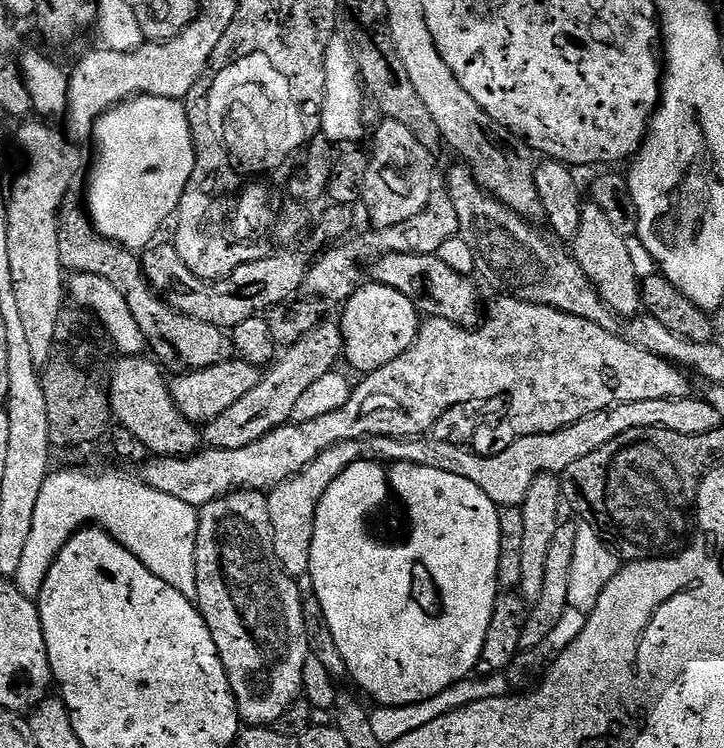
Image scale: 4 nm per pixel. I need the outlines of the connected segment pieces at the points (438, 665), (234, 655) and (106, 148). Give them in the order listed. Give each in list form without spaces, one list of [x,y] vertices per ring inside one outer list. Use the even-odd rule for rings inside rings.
[[[394,464],[392,469],[396,471],[396,492],[400,492],[400,496],[404,496],[404,500],[408,500],[408,512],[412,512],[412,532],[393,532],[382,534],[314,534],[314,542],[310,546],[310,566],[307,573],[312,576],[313,590],[318,602],[322,606],[322,614],[326,618],[326,622],[330,626],[330,634],[334,634],[334,643],[338,645],[338,654],[342,654],[342,662],[346,662],[348,667],[348,676],[356,679],[356,684],[368,696],[376,699],[377,705],[389,708],[390,706],[410,706],[414,702],[426,702],[430,698],[434,698],[434,694],[442,694],[442,690],[446,690],[450,686],[454,686],[459,680],[469,679],[477,671],[480,655],[482,654],[482,646],[486,642],[486,630],[490,630],[490,618],[494,614],[494,606],[496,598],[501,591],[498,582],[498,554],[500,553],[500,531],[498,530],[498,522],[500,521],[500,508],[486,494],[482,494],[482,490],[478,486],[474,486],[474,482],[470,482],[466,478],[462,478],[458,474],[446,474],[446,470],[430,470],[426,466],[418,466],[417,464]],[[313,544],[380,544],[380,546],[313,546]]]
[[[241,490],[231,492],[228,496],[220,496],[210,502],[205,508],[199,509],[198,538],[196,539],[196,599],[200,613],[204,616],[206,626],[210,630],[210,638],[214,638],[214,646],[218,646],[218,658],[222,658],[222,666],[226,670],[226,678],[232,687],[236,699],[236,709],[240,712],[240,719],[248,726],[274,726],[290,710],[296,700],[301,699],[304,691],[302,670],[306,666],[308,639],[306,638],[306,622],[304,621],[305,597],[301,596],[293,576],[286,574],[286,570],[278,562],[278,554],[274,554],[274,530],[270,522],[270,506],[268,497],[260,490]]]
[[[136,96],[105,112],[92,130],[96,161],[88,176],[86,211],[98,234],[129,250],[144,250],[157,239],[160,227],[177,215],[179,200],[194,171],[195,146],[185,105],[161,96]]]

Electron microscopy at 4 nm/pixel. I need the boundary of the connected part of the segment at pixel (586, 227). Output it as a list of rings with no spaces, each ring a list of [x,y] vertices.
[[[585,203],[582,210],[582,226],[578,226],[578,234],[570,241],[570,254],[582,266],[582,274],[598,290],[602,302],[617,318],[635,318],[641,315],[640,299],[641,273],[636,273],[636,260],[628,249],[629,241],[618,230],[614,230],[614,222],[602,214],[596,204]]]

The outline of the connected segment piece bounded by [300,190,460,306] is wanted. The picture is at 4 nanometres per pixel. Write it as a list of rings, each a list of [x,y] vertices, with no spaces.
[[[434,190],[422,214],[414,214],[414,218],[408,218],[398,226],[372,228],[365,236],[353,235],[347,242],[329,247],[332,249],[317,264],[315,261],[309,267],[300,292],[310,300],[343,306],[360,289],[360,285],[365,283],[364,267],[367,264],[368,267],[375,265],[376,261],[386,258],[388,254],[434,256],[442,250],[444,243],[450,242],[450,238],[459,235],[458,210],[454,210],[454,202],[450,200],[450,194],[446,190]]]

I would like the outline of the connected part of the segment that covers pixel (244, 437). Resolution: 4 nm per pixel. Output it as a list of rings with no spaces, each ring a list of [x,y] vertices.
[[[331,318],[321,320],[314,331],[306,334],[306,338],[302,338],[302,342],[287,349],[263,373],[258,386],[254,386],[254,390],[250,390],[246,398],[234,402],[230,410],[225,410],[222,414],[218,414],[218,418],[203,425],[203,443],[209,448],[238,450],[242,446],[258,442],[258,438],[270,434],[275,428],[284,427],[291,421],[294,406],[298,398],[302,398],[302,393],[312,383],[318,382],[318,378],[330,374],[339,365],[336,363],[341,363],[343,355],[344,335],[340,332],[339,323]]]

